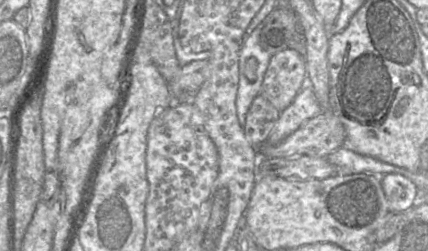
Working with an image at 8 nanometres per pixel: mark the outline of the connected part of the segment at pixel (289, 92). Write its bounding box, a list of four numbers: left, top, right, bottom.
[260,49,306,112]

